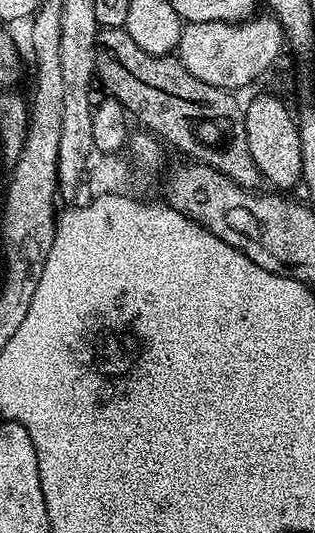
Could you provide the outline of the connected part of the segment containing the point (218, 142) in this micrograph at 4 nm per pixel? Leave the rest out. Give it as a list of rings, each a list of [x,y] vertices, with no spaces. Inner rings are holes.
[[[107,26],[98,31],[98,47],[96,48],[96,77],[102,82],[105,93],[109,97],[120,100],[124,104],[127,115],[131,119],[139,118],[151,135],[157,136],[163,143],[175,146],[187,159],[202,162],[206,166],[216,168],[228,180],[232,180],[245,190],[257,191],[264,179],[256,168],[256,160],[252,160],[252,152],[248,152],[248,132],[244,132],[243,103],[238,103],[233,93],[221,90],[212,84],[204,84],[204,80],[196,80],[188,68],[176,56],[149,54],[132,40],[132,36],[124,28]]]

